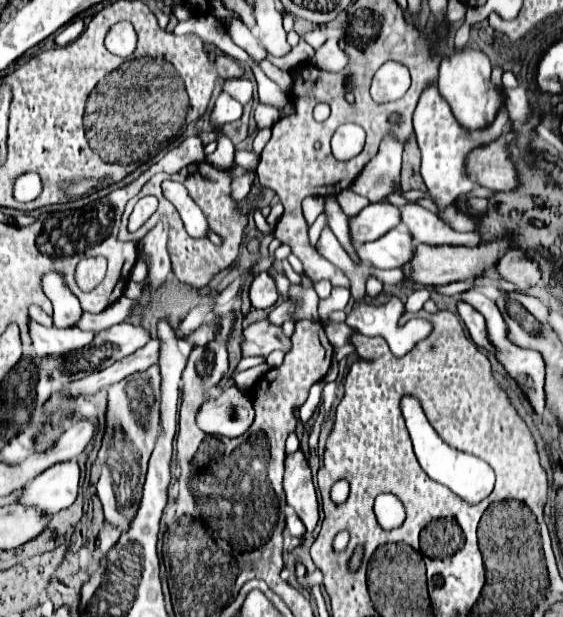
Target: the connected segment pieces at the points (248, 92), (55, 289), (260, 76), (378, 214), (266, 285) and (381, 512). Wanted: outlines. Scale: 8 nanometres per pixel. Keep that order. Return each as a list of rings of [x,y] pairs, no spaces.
[[[236,78],[236,79],[226,79],[224,81],[224,91],[228,95],[232,95],[236,101],[240,103],[248,103],[252,99],[252,83],[245,78]]]
[[[48,271],[42,275],[42,291],[46,293],[46,297],[52,301],[54,305],[54,325],[56,327],[72,327],[80,315],[82,315],[82,307],[78,297],[68,289],[64,275],[56,273],[56,271]]]
[[[252,67],[252,69],[254,69],[254,75],[256,75],[260,102],[272,105],[281,111],[288,103],[288,98],[281,91],[279,86],[273,81],[270,81],[270,79],[266,77],[258,67]]]
[[[370,203],[366,205],[358,215],[350,217],[350,235],[352,245],[362,245],[366,241],[374,241],[382,235],[386,235],[390,229],[394,229],[400,223],[400,211],[398,207],[390,203]]]
[[[262,271],[250,283],[250,303],[254,309],[268,309],[274,307],[278,301],[278,291],[274,279]]]
[[[384,493],[376,499],[374,513],[378,517],[378,523],[384,529],[394,529],[394,527],[400,527],[404,523],[404,507],[398,501],[398,497],[394,497],[390,493]]]

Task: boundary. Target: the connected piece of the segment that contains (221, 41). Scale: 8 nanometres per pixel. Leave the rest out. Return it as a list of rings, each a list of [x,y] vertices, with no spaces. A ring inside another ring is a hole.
[[[192,15],[190,19],[186,21],[178,21],[174,33],[176,35],[186,35],[186,33],[196,33],[204,43],[210,43],[214,47],[218,47],[222,53],[234,57],[236,61],[240,63],[251,62],[251,58],[248,57],[248,53],[244,49],[240,49],[232,39],[230,35],[226,35],[222,21],[218,21],[214,15]]]

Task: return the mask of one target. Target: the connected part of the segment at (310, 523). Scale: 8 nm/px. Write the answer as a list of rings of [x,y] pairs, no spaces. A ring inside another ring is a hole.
[[[296,451],[286,457],[284,493],[286,493],[286,503],[298,513],[306,531],[312,533],[318,523],[318,501],[312,485],[310,467],[302,451]]]

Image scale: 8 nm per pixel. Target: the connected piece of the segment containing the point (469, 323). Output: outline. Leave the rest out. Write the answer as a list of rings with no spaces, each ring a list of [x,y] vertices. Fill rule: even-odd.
[[[458,301],[458,313],[460,313],[462,321],[466,323],[466,327],[468,327],[468,331],[470,331],[472,341],[474,341],[478,347],[482,347],[482,349],[490,351],[492,355],[496,355],[496,349],[490,345],[490,339],[488,339],[488,331],[486,331],[484,317],[482,317],[476,309],[472,309],[468,303],[464,303],[464,301]]]

